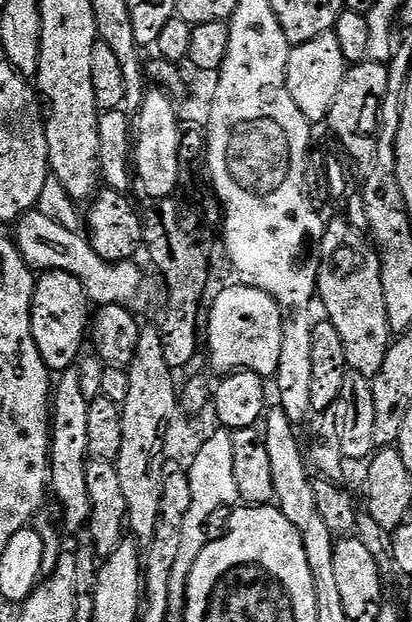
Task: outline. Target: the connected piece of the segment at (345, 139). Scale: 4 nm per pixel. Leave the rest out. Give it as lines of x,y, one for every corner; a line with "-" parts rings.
383,61
357,62
347,67
333,106
328,112
326,126
332,129
333,136
344,145
345,152
352,157
361,179
371,176
378,164
380,123
384,117
384,105
388,102
389,92
390,76

